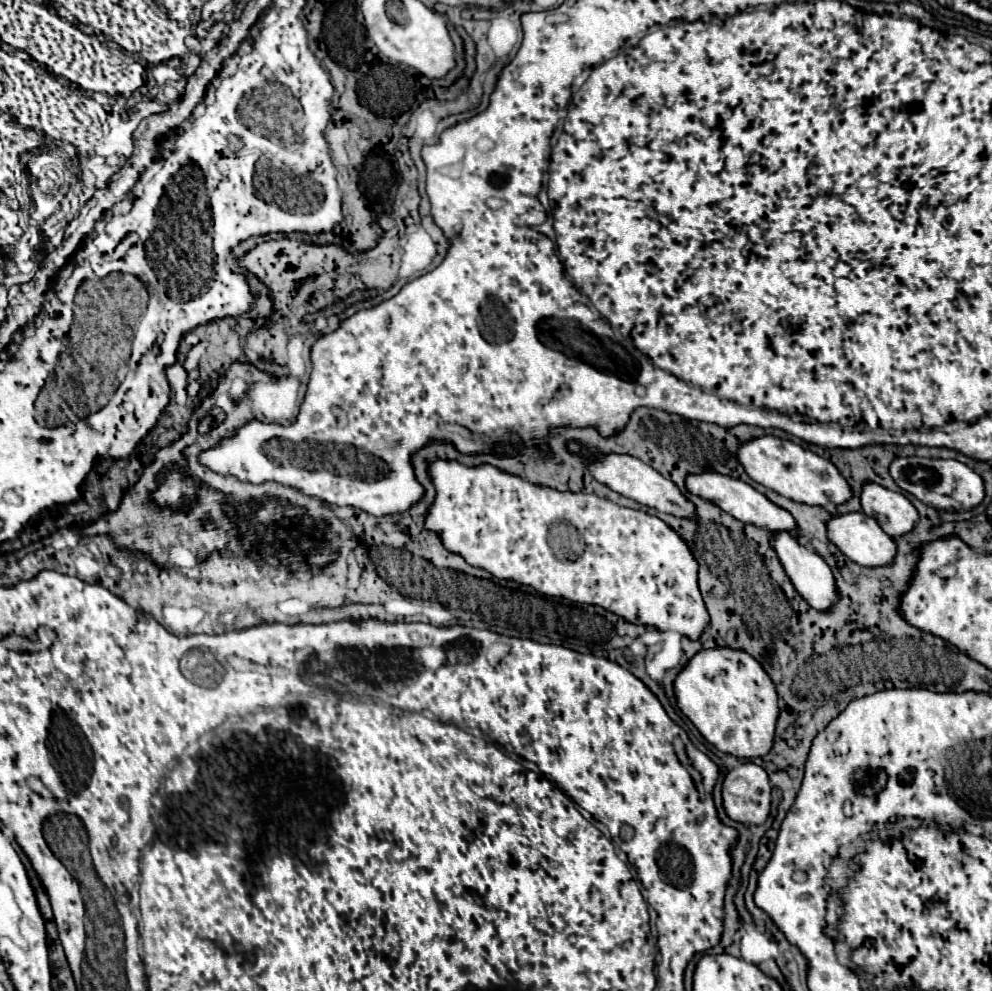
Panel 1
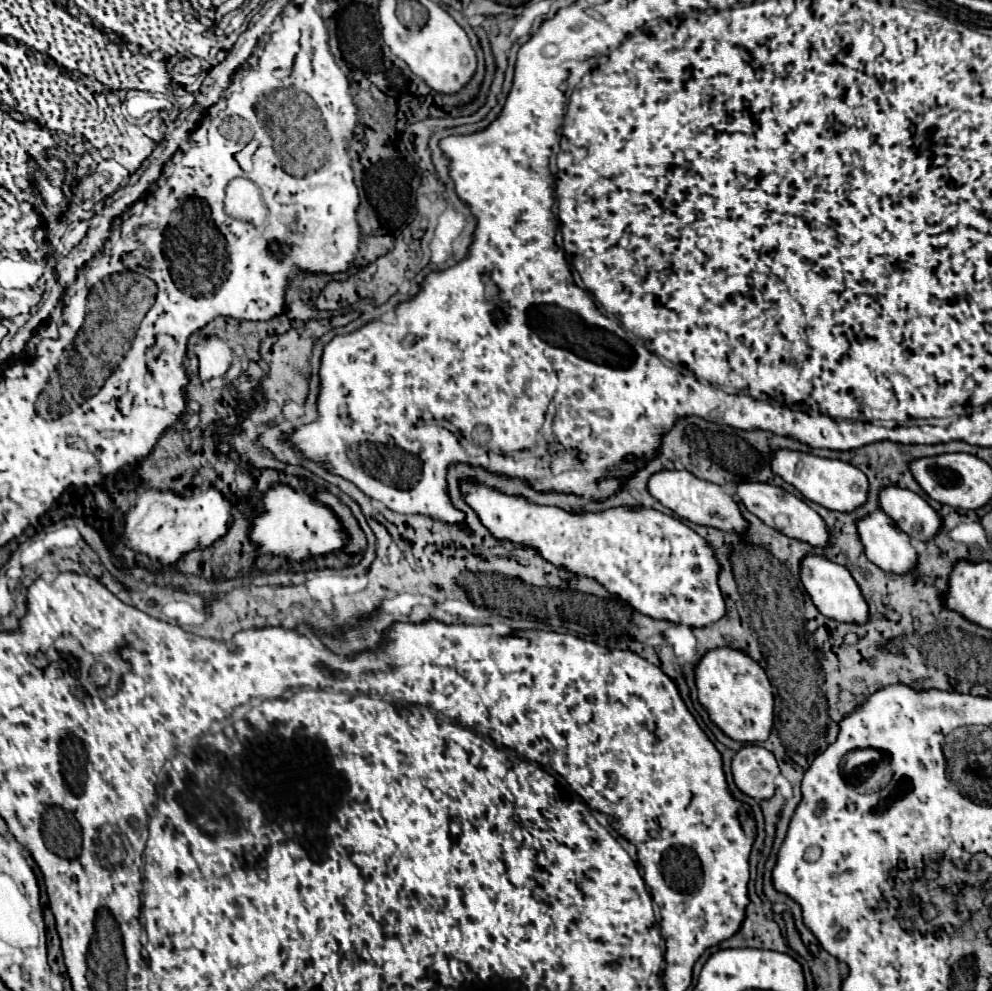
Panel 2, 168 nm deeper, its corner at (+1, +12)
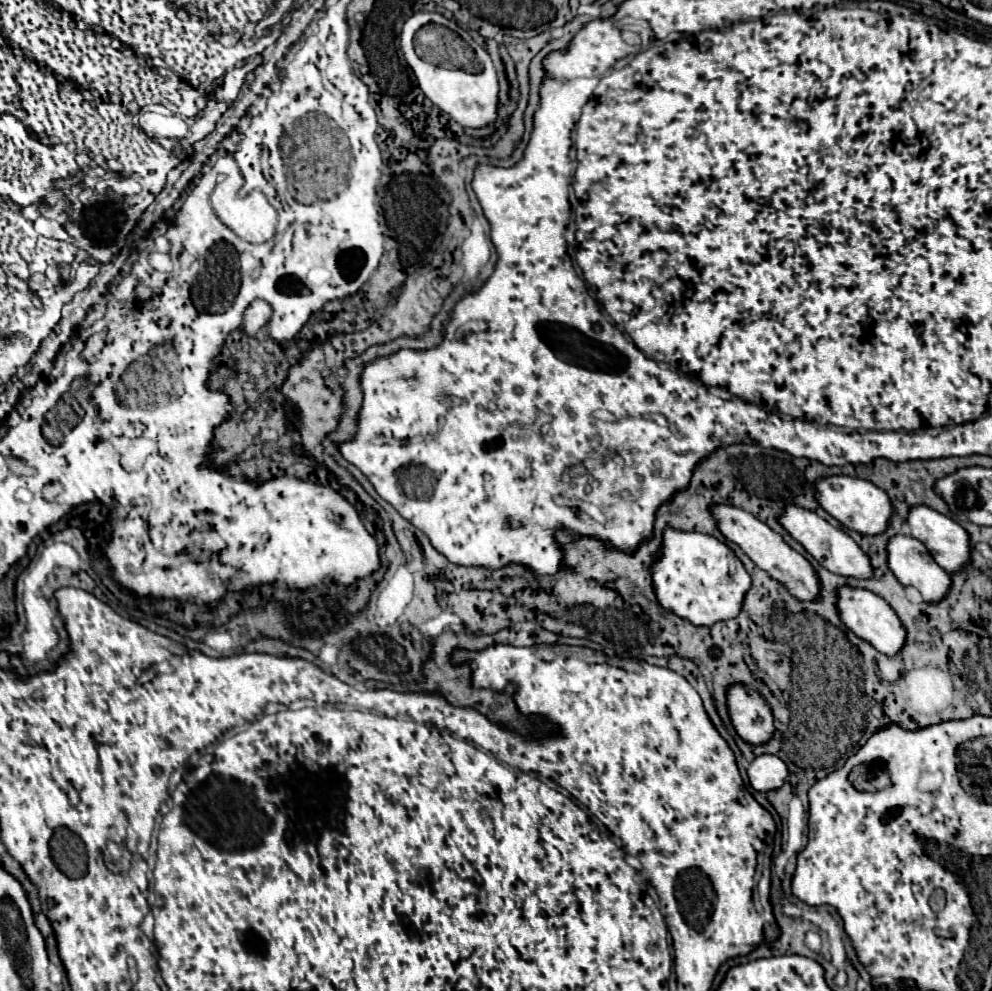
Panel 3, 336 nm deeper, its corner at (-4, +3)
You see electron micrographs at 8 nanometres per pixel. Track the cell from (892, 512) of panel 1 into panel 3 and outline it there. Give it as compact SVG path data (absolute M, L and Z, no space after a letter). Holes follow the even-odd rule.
M915 506L909 512L907 524L911 536L921 540L935 562L947 572L959 572L971 560L969 534L955 520L927 506Z

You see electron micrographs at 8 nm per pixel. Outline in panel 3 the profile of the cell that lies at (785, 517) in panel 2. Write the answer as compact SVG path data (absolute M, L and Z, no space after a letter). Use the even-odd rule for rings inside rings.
M787 506L781 520L783 528L797 540L803 544L803 548L821 564L825 566L829 572L839 574L839 576L851 576L851 578L863 578L869 580L873 576L873 566L869 556L857 546L857 542L845 534L843 530L831 526L827 520L819 518L815 512L809 512L805 508L799 506Z

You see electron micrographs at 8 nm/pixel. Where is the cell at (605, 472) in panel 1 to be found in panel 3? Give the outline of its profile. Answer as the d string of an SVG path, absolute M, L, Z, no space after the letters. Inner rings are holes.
M717 504L711 508L711 512L717 518L717 526L723 532L723 536L735 544L739 544L743 548L743 552L761 568L765 570L773 580L779 580L779 584L783 584L797 600L803 602L815 602L821 596L821 580L819 574L815 572L815 568L811 566L811 562L801 556L799 552L795 552L777 532L773 532L765 522L757 520L753 514L735 508L735 506L727 506L727 504Z

